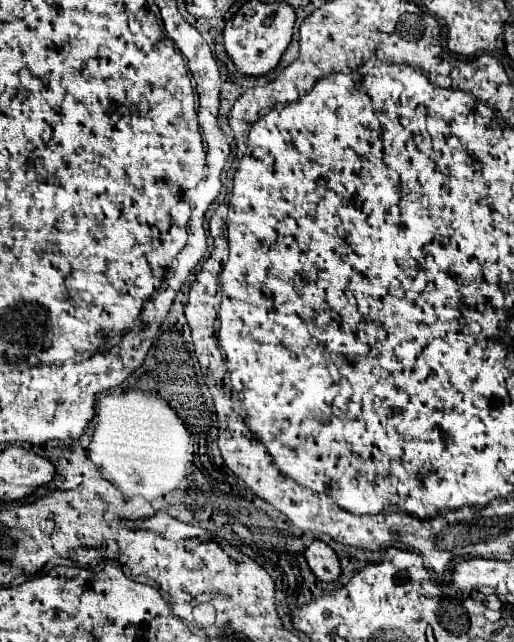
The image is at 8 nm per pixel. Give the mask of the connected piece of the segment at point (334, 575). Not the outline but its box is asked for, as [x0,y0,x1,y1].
[305,541,341,581]

